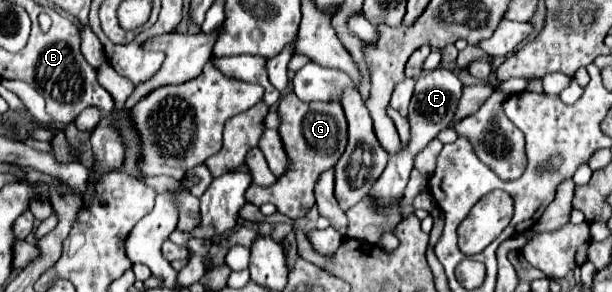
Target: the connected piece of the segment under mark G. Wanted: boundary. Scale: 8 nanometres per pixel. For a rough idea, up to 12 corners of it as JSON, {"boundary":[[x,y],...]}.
{"boundary":[[279,99],[289,159],[245,201],[295,221],[315,205],[313,183],[347,145],[339,103]]}

